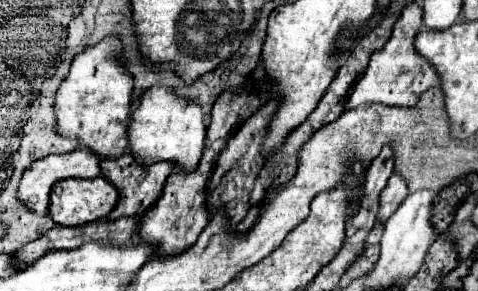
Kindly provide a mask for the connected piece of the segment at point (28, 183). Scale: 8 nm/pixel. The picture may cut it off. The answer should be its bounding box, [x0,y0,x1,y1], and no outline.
[16,148,100,214]

